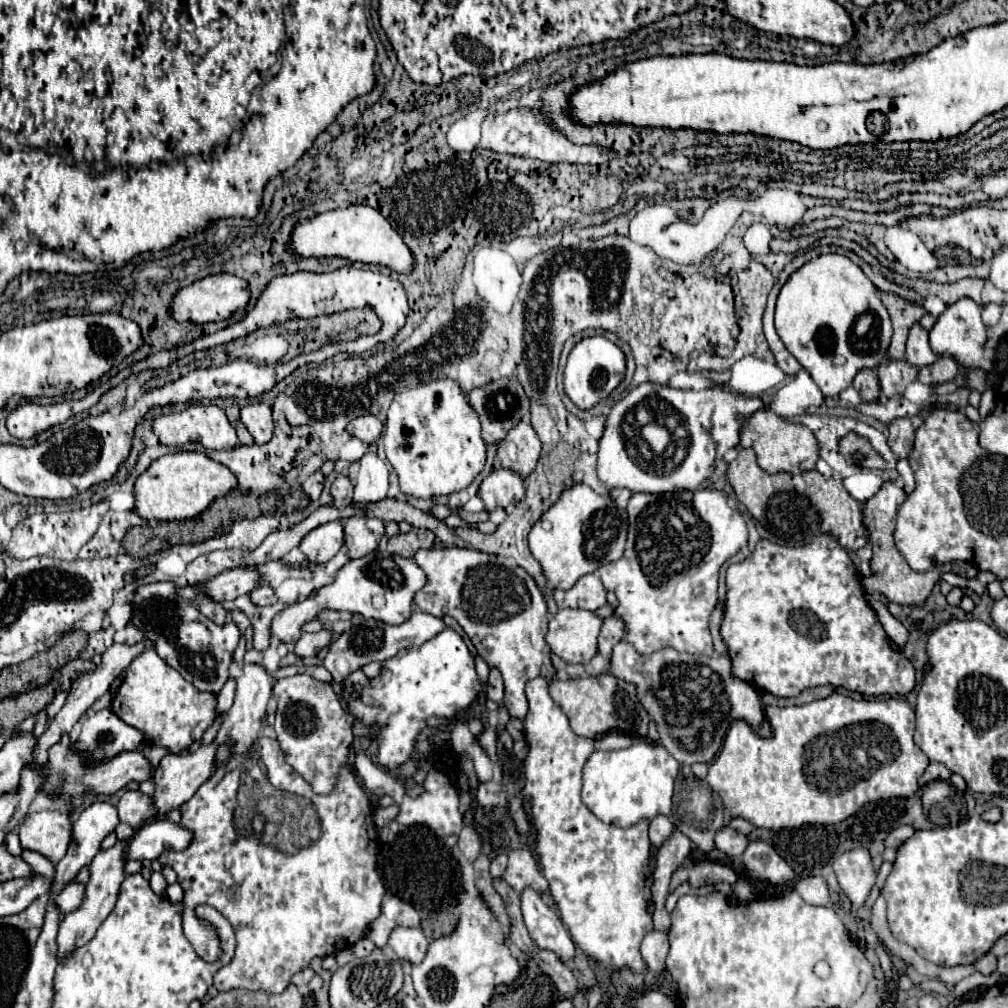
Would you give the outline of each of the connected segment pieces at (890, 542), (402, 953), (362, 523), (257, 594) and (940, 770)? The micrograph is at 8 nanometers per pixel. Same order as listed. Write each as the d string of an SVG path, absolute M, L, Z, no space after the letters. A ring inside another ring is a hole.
M884 482L880 492L876 496L872 496L864 506L864 528L870 532L870 544L872 544L874 556L870 560L872 574L862 578L862 588L868 594L880 592L890 602L896 602L902 606L922 606L926 602L926 598L930 596L934 584L940 580L940 576L944 572L952 572L956 568L954 568L954 564L944 564L944 566L934 568L932 572L924 572L924 574L910 570L910 566L906 564L902 554L896 550L894 538L892 538L894 526L896 526L896 512L904 500L906 500L906 492L900 486L896 486L894 482Z
M396 928L396 932L392 932L390 936L388 946L400 960L418 964L426 956L428 938L420 928Z
M352 516L344 524L344 546L346 556L360 558L378 550L380 538L384 536L384 522L380 518L366 518L366 516Z
M260 584L250 592L250 600L258 606L266 606L266 604L274 604L276 596L274 596L274 590L268 584Z
M932 762L928 768L926 768L926 772L922 774L922 778L920 778L920 786L926 786L928 782L932 782L932 780L950 780L950 770L948 768L944 768L942 764L936 764L936 762Z

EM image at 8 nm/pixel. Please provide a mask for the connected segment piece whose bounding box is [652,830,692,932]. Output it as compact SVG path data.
M674 830L674 834L658 850L656 870L654 870L654 884L652 884L652 896L654 896L652 898L654 900L652 918L654 918L656 930L668 932L668 928L671 927L671 917L664 910L664 900L668 896L668 884L670 884L672 874L684 864L690 850L692 850L692 844L680 830Z

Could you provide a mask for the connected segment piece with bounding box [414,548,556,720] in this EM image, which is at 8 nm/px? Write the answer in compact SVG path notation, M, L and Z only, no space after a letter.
M472 548L420 550L420 552L416 552L414 562L428 576L428 584L416 594L414 604L422 612L428 612L438 618L448 614L464 628L464 632L474 642L480 658L484 658L490 668L500 670L500 674L504 678L504 686L506 686L504 706L506 706L508 714L512 718L524 720L524 716L528 714L528 700L526 700L526 692L524 692L526 682L532 678L538 678L538 676L544 676L548 680L552 680L556 676L556 668L550 662L550 648L544 640L544 636L548 632L548 608L546 608L544 596L540 594L534 580L528 576L528 572L524 572L524 568L520 568L520 566L504 568L502 564L498 564L494 554L486 554L480 550L472 550Z

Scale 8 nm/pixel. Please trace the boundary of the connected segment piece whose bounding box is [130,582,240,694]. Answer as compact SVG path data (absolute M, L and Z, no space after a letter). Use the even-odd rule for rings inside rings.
M156 582L138 588L136 596L132 598L132 604L134 604L134 616L130 622L142 628L144 636L152 636L152 640L156 640L158 656L164 658L166 664L176 668L198 690L218 694L224 682L228 680L228 668L232 662L232 652L240 640L240 630L234 624L216 626L214 622L210 622L194 608L192 602L184 602L178 596L176 586L172 582ZM188 622L204 624L210 632L210 638L208 640L202 638L200 642L188 642Z

